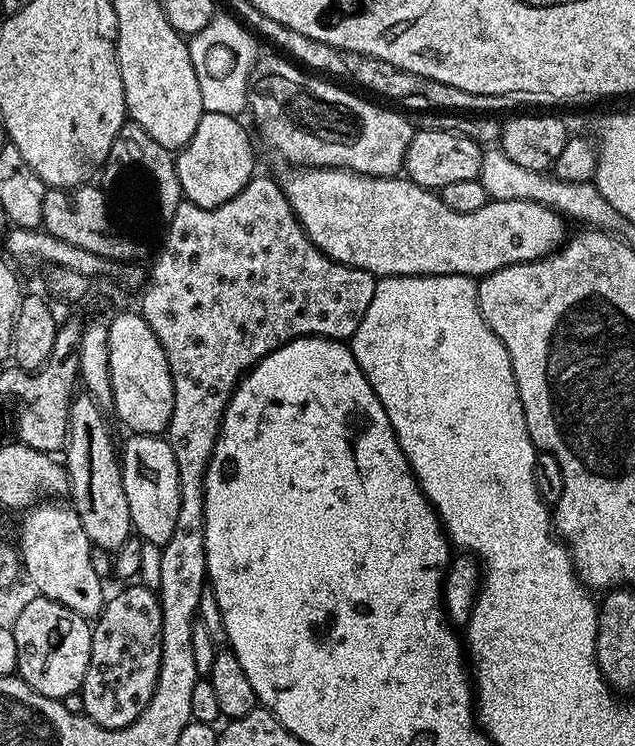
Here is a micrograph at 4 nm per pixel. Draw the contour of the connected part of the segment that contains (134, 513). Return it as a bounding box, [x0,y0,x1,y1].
[120,434,178,546]

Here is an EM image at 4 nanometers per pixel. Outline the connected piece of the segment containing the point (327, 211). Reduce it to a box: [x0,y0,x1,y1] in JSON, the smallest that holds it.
[278,166,565,278]

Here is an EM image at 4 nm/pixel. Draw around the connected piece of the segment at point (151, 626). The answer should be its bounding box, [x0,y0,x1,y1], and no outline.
[79,582,162,728]

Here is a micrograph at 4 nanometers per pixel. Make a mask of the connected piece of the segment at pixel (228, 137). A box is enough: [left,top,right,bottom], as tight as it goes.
[175,112,256,209]

